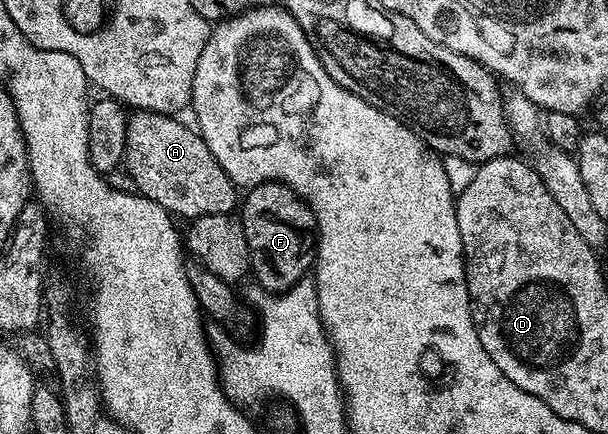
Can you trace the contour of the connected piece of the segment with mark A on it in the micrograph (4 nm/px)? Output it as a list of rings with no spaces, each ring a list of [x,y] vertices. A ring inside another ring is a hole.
[[[135,110],[127,117],[127,141],[125,142],[125,169],[135,179],[138,195],[157,202],[161,207],[171,213],[172,217],[208,216],[209,214],[221,214],[226,216],[234,213],[237,208],[237,185],[221,170],[217,158],[205,146],[202,136],[190,123],[182,124],[179,118],[166,112],[144,112]]]

